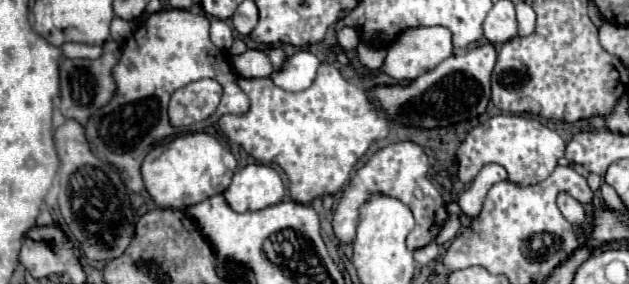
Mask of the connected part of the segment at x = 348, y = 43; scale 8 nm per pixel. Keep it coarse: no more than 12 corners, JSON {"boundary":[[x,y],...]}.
{"boundary":[[352,27],[338,29],[338,45],[348,53],[358,45]]}

